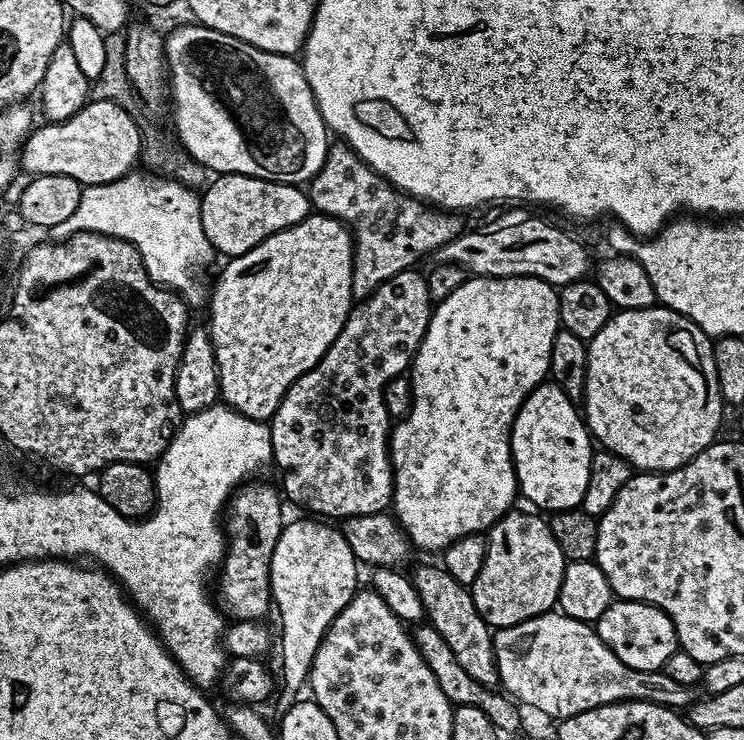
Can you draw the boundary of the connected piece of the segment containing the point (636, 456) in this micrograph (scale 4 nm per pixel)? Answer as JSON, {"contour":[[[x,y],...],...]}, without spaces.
{"contour":[[[653,306],[642,310],[617,311],[594,334],[594,338],[587,341],[588,361],[586,362],[586,382],[584,383],[584,398],[582,401],[582,415],[588,425],[588,431],[595,443],[603,451],[618,454],[633,469],[640,472],[669,472],[675,468],[681,468],[686,462],[693,460],[699,452],[706,450],[721,435],[720,423],[724,420],[726,405],[722,394],[718,390],[718,374],[714,370],[714,358],[712,357],[713,341],[690,318],[678,314],[674,310],[663,306]]]}

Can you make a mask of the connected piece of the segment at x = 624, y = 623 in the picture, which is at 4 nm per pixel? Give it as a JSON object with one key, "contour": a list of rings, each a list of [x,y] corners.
{"contour":[[[613,599],[609,608],[595,621],[596,633],[626,662],[626,666],[634,666],[634,670],[660,670],[672,653],[677,651],[676,631],[670,618],[653,604],[643,604],[640,600]]]}

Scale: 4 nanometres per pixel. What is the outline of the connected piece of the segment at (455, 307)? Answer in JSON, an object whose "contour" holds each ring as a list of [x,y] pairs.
{"contour":[[[472,276],[465,279],[462,286],[458,286],[458,290],[454,290],[454,294],[450,294],[450,298],[439,301],[433,307],[432,317],[428,320],[428,329],[424,331],[422,342],[416,348],[416,354],[412,357],[410,365],[410,379],[412,382],[412,408],[404,416],[403,420],[395,421],[394,427],[391,429],[388,437],[388,459],[392,461],[392,503],[390,505],[391,511],[394,513],[397,520],[400,521],[400,526],[412,541],[417,549],[425,548],[428,552],[439,553],[445,548],[449,548],[454,541],[460,540],[463,536],[469,536],[475,532],[484,534],[492,525],[498,523],[508,512],[513,511],[515,500],[518,500],[518,489],[516,487],[516,471],[514,470],[514,462],[512,461],[512,424],[516,420],[518,410],[531,392],[535,390],[540,384],[545,383],[546,377],[549,375],[548,367],[550,366],[550,354],[554,346],[554,338],[556,333],[561,331],[562,325],[560,322],[560,315],[558,314],[558,302],[560,297],[557,289],[551,284],[542,282],[533,276]]]}

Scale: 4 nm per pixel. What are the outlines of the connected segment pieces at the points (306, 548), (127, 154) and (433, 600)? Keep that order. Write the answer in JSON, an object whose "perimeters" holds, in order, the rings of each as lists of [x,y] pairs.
{"perimeters":[[[[316,518],[304,519],[308,520],[292,521],[291,519],[285,523],[279,534],[278,543],[274,546],[274,553],[271,554],[271,594],[274,610],[278,612],[280,618],[278,648],[280,644],[282,684],[284,686],[281,694],[279,691],[276,702],[279,702],[282,708],[291,707],[298,688],[307,683],[314,654],[317,653],[322,638],[328,632],[334,618],[352,601],[359,587],[357,584],[360,566],[353,551],[350,550],[350,544],[346,542],[343,531]]],[[[89,99],[78,114],[66,118],[62,122],[53,124],[44,122],[33,127],[32,133],[24,141],[22,153],[22,168],[32,176],[49,176],[50,174],[62,174],[66,178],[74,178],[82,186],[89,184],[109,184],[118,178],[127,176],[137,167],[136,162],[141,159],[141,125],[136,125],[137,117],[114,102]]],[[[422,564],[410,574],[412,585],[418,590],[427,623],[438,630],[453,651],[459,666],[476,682],[489,690],[497,689],[500,675],[493,658],[493,631],[474,606],[471,591],[454,580],[441,565]]]]}

